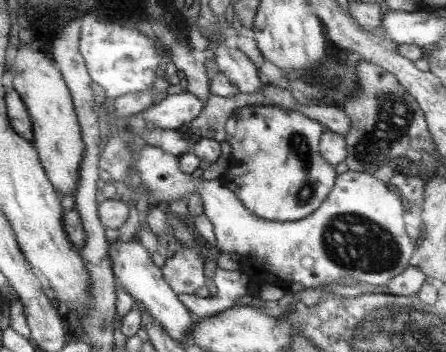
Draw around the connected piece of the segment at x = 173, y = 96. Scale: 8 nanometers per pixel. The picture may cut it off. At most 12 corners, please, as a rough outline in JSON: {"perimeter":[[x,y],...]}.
{"perimeter":[[171,89],[137,116],[175,130],[196,118],[203,104]]}

